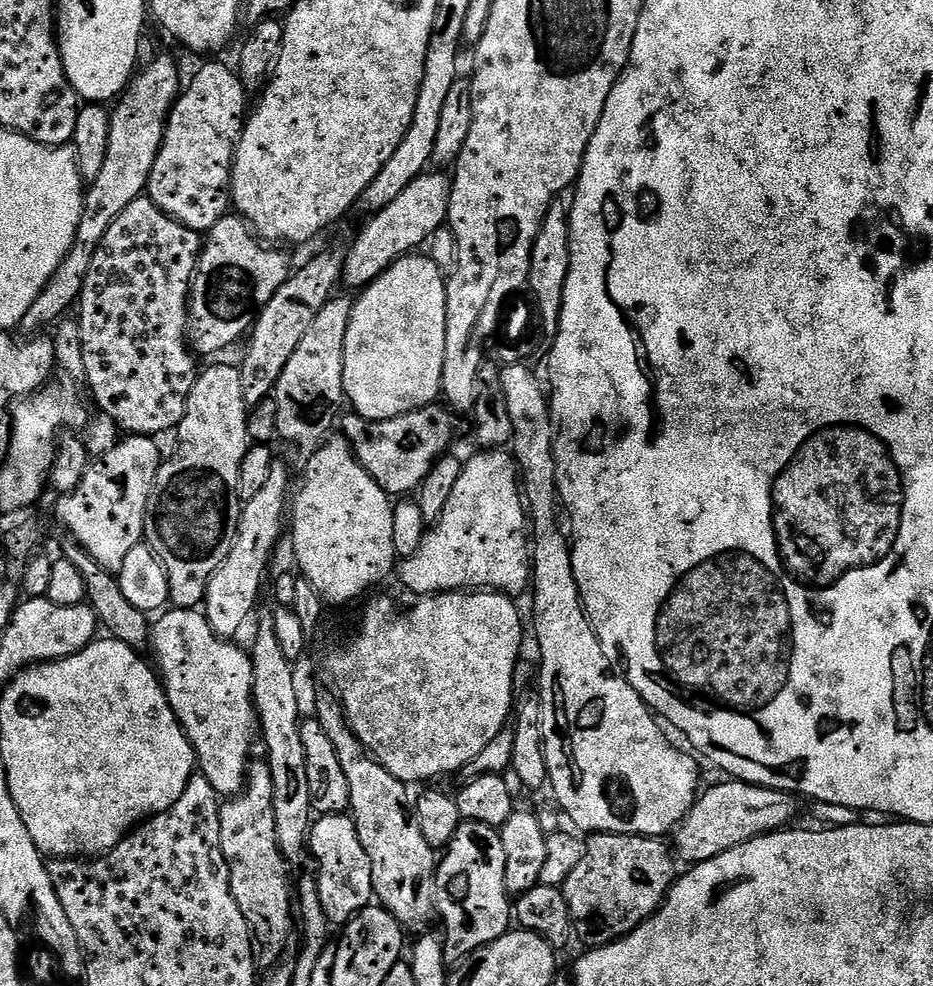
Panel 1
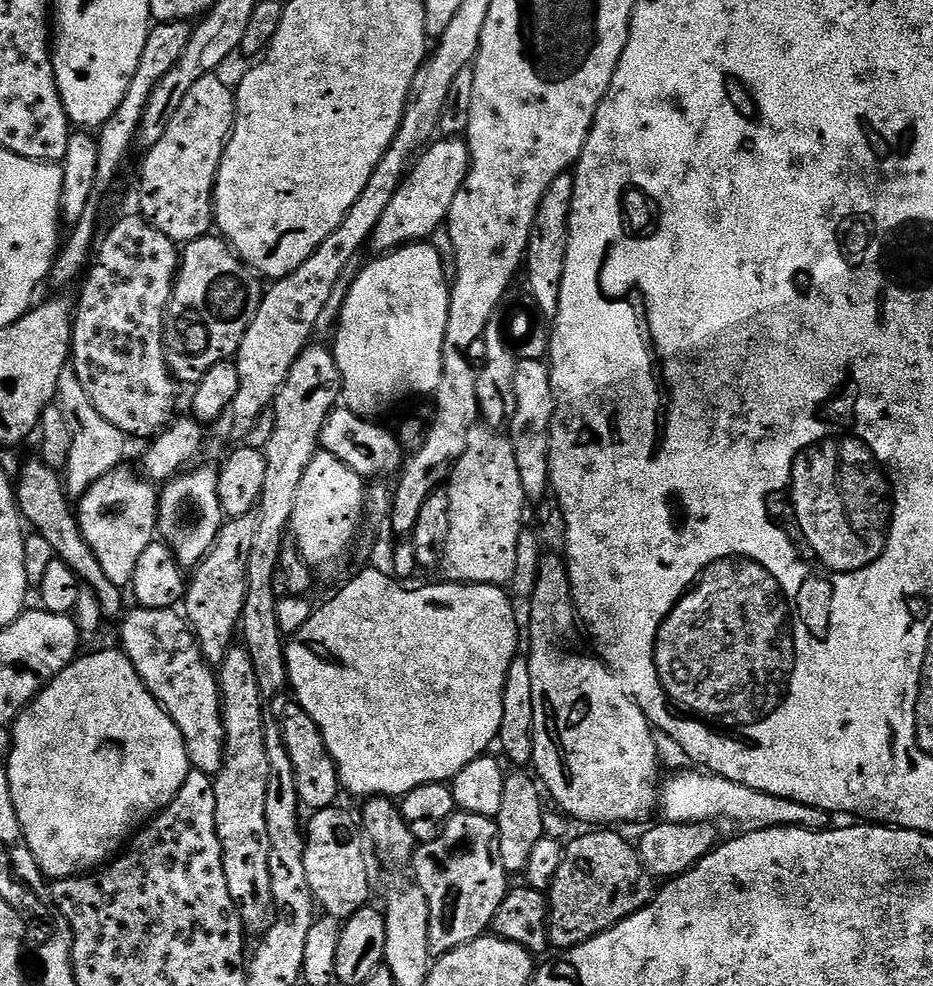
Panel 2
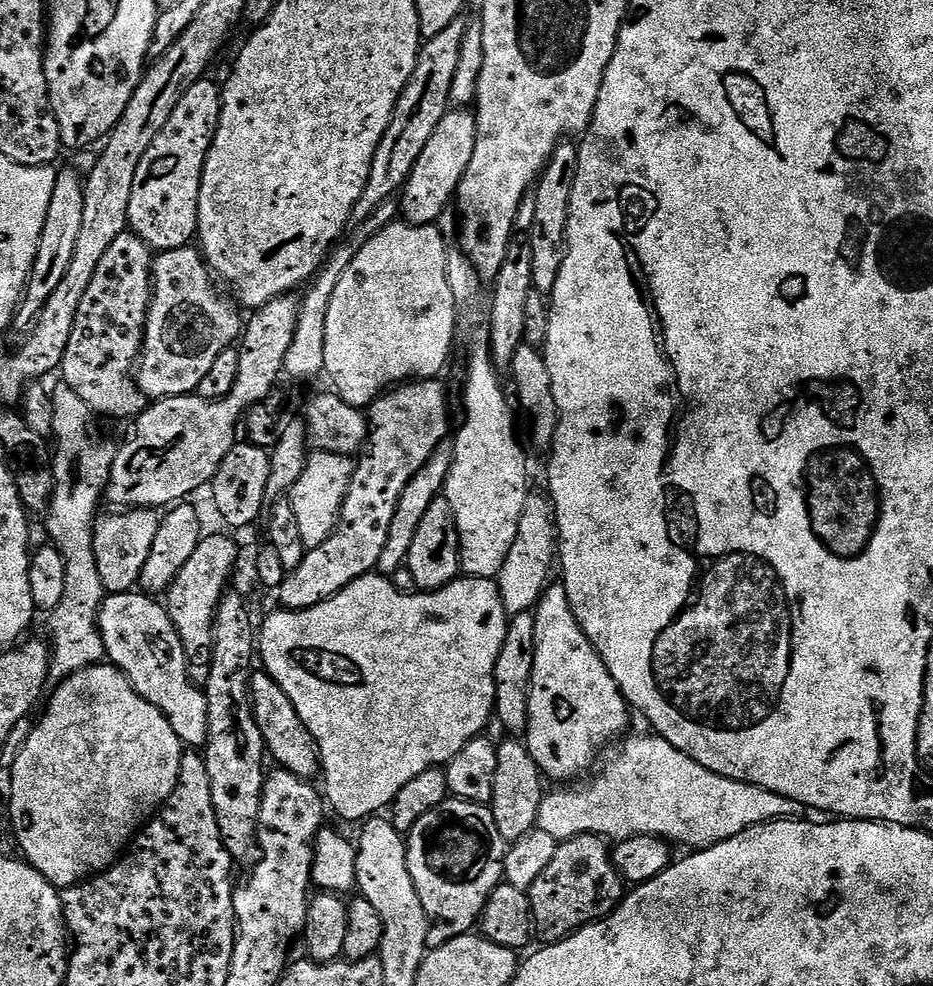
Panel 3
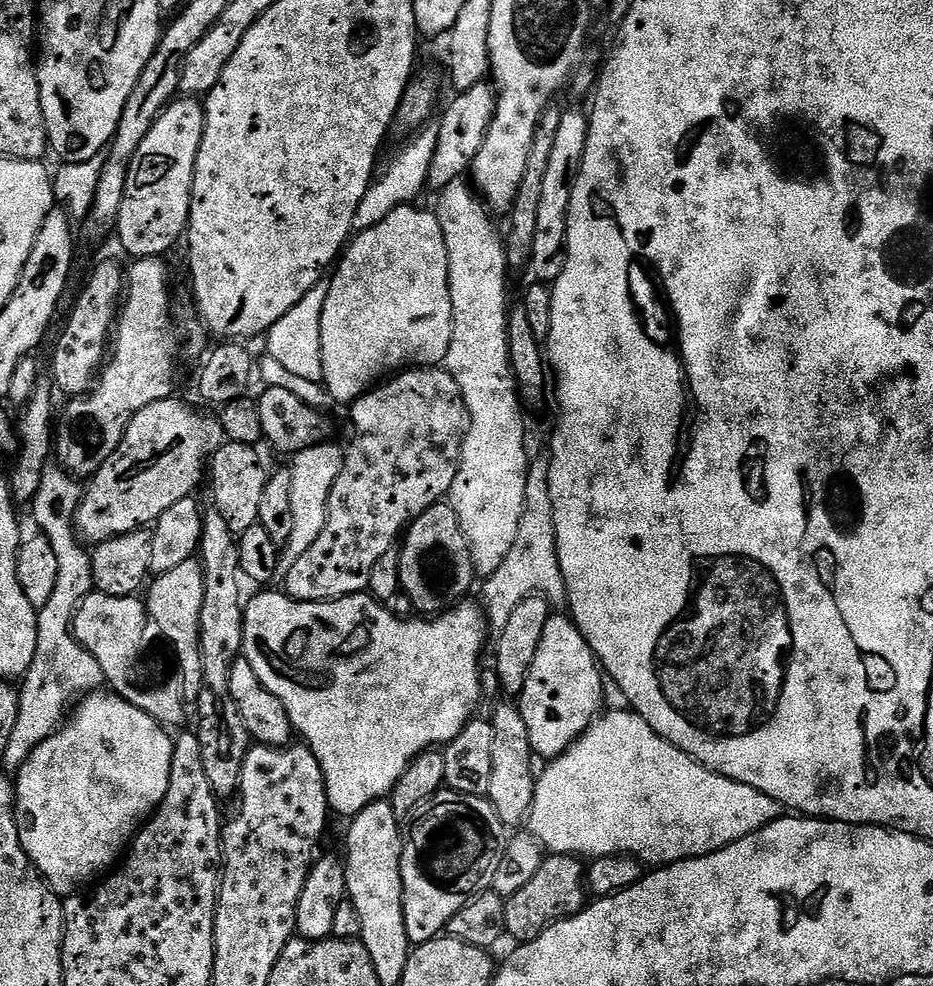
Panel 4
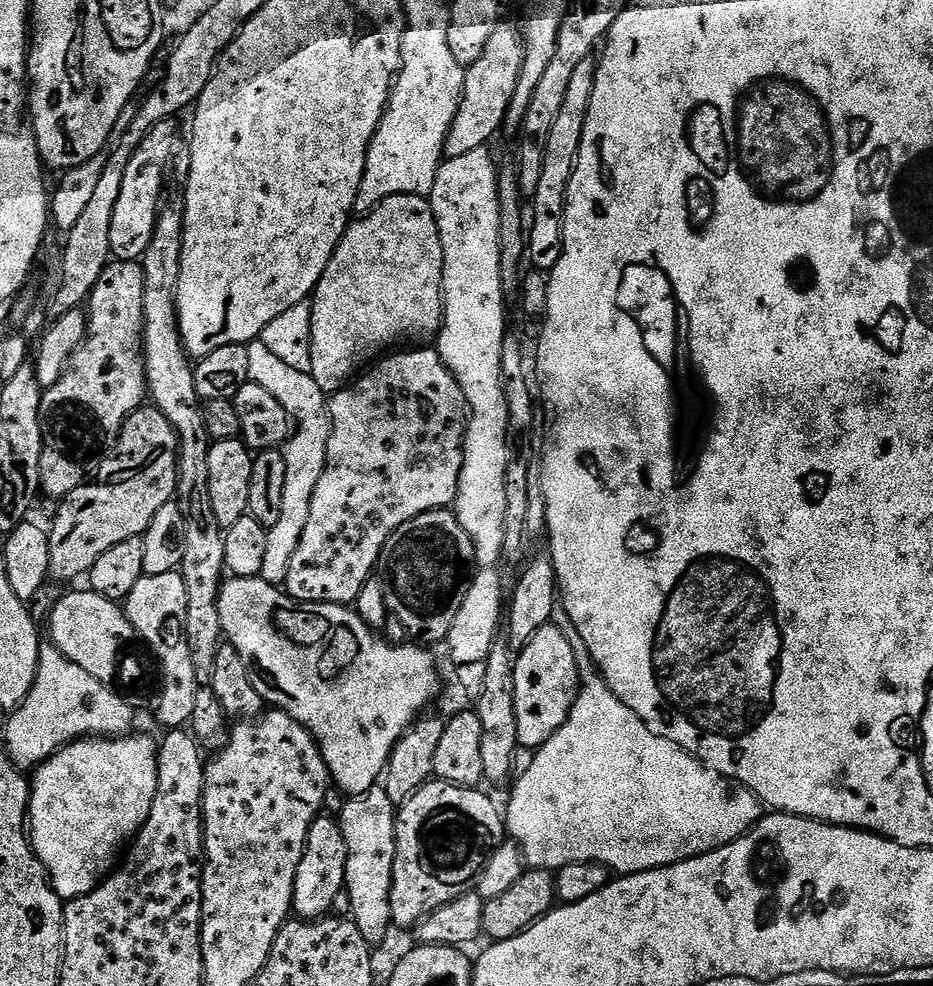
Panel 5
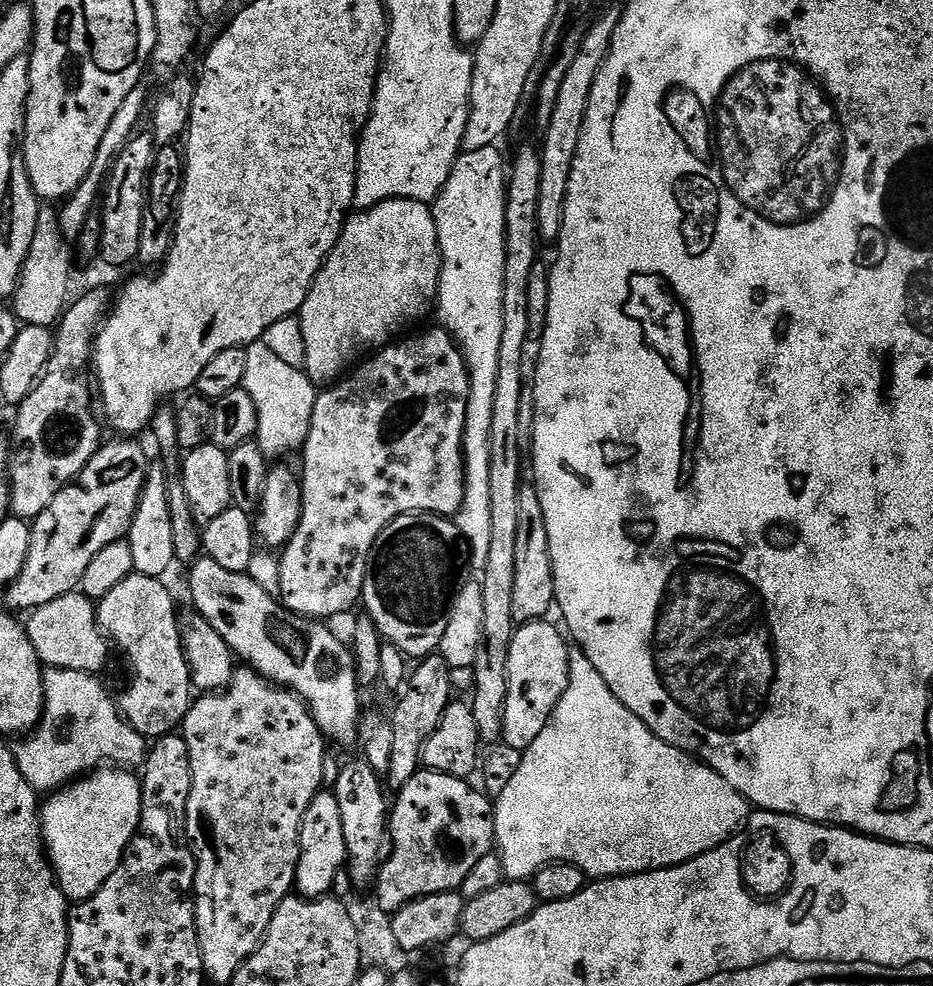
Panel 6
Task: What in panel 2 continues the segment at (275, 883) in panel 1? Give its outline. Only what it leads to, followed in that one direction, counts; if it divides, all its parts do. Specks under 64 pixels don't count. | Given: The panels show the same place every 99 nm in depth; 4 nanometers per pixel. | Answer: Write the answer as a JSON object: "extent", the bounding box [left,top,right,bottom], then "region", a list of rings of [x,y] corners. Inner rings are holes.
{"extent":[214,646,274,934],"region":[[[243,646],[228,649],[226,658],[218,665],[218,679],[224,717],[224,765],[214,777],[214,822],[232,901],[240,909],[245,929],[263,934],[274,919],[270,894],[270,830],[266,830],[266,782],[270,782],[264,737],[266,700],[258,686],[258,674],[254,674],[254,662],[250,662],[250,654]]]}

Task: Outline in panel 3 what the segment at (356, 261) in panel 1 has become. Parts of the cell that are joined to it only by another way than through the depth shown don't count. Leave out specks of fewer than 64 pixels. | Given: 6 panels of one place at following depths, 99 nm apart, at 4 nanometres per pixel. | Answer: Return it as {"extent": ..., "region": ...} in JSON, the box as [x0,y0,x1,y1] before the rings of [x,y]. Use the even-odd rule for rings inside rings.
{"extent":[398,108,477,224],"region":[[[452,108],[442,122],[438,122],[434,135],[430,142],[426,142],[418,162],[414,162],[414,170],[410,170],[410,178],[398,196],[398,208],[407,223],[435,224],[443,212],[449,211],[466,174],[466,166],[470,166],[470,158],[474,158],[477,138],[476,114],[468,108]]]}

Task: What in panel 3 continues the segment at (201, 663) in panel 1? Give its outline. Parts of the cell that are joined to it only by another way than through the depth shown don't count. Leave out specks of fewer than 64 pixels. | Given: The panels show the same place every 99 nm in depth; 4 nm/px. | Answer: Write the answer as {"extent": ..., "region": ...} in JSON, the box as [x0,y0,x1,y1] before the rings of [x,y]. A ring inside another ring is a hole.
{"extent":[100,590,208,750],"region":[[[140,590],[105,595],[104,604],[100,608],[100,633],[104,643],[104,654],[118,671],[126,674],[134,690],[142,694],[146,702],[158,706],[158,710],[166,714],[181,744],[192,750],[200,750],[208,743],[208,703],[204,697],[204,689],[188,677],[188,659],[180,641],[180,635],[176,633],[176,627],[172,625],[167,607],[156,600],[159,599]]]}

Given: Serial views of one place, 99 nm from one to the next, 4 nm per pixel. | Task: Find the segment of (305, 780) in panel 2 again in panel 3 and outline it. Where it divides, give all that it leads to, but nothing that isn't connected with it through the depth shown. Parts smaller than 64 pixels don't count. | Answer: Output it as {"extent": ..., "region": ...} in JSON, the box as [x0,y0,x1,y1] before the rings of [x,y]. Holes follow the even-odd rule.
{"extent":[248,670,322,781],"region":[[[256,670],[253,671],[248,683],[248,697],[254,710],[254,722],[258,722],[258,730],[262,730],[267,755],[271,759],[273,756],[279,767],[285,768],[298,778],[311,781],[313,778],[319,777],[322,769],[318,746],[314,742],[310,730],[306,730],[306,722],[302,722],[302,718],[298,718],[298,710],[294,710],[294,702],[290,702],[290,698],[286,698],[282,686],[278,686],[278,682],[274,682],[274,678],[270,678],[268,672]]]}

